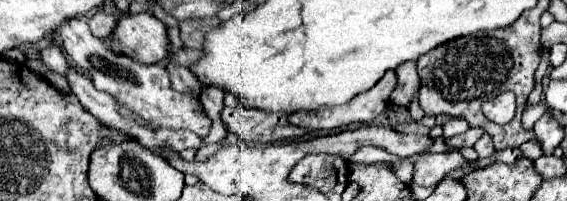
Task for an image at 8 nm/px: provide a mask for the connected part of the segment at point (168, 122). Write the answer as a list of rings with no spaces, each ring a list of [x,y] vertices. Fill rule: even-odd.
[[[83,18],[67,20],[55,32],[63,38],[63,46],[65,46],[67,54],[75,60],[75,64],[81,68],[81,72],[93,80],[95,88],[105,90],[107,94],[115,96],[117,102],[127,106],[133,114],[141,116],[147,124],[153,124],[159,128],[173,128],[173,130],[187,128],[187,130],[195,132],[199,138],[207,138],[207,134],[211,130],[211,118],[205,114],[201,100],[195,98],[193,94],[177,92],[171,86],[167,68],[163,68],[159,64],[143,66],[141,62],[135,62],[133,58],[111,52],[109,46],[105,46],[99,38],[91,36],[87,22]]]

